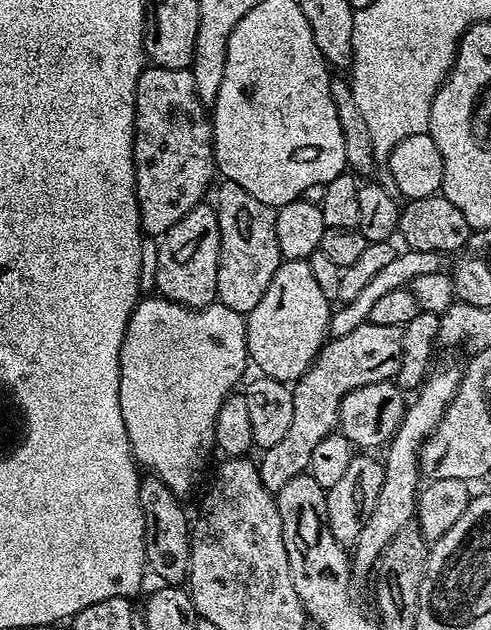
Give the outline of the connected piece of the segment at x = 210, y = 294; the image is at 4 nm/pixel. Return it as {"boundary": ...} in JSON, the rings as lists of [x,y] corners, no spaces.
{"boundary":[[[201,204],[195,206],[174,228],[165,234],[159,235],[160,247],[156,250],[156,290],[161,298],[169,298],[179,306],[187,306],[189,310],[200,310],[204,306],[213,305],[217,301],[216,289],[218,288],[218,264],[220,263],[220,229],[218,216],[211,205]]]}

